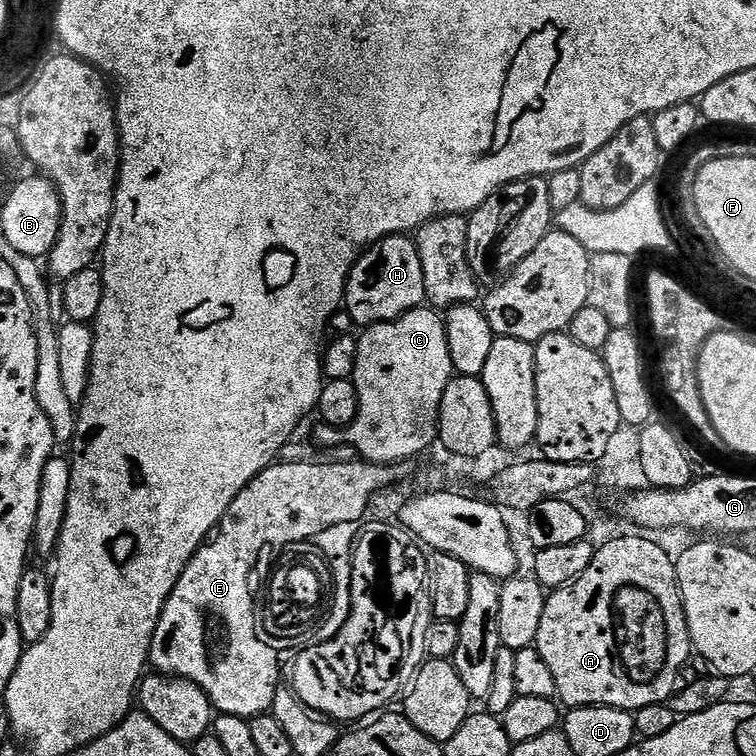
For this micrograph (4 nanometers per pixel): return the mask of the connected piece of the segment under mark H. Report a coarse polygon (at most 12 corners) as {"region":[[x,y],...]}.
{"region":[[411,235],[387,236],[356,260],[342,308],[356,326],[425,303]]}

